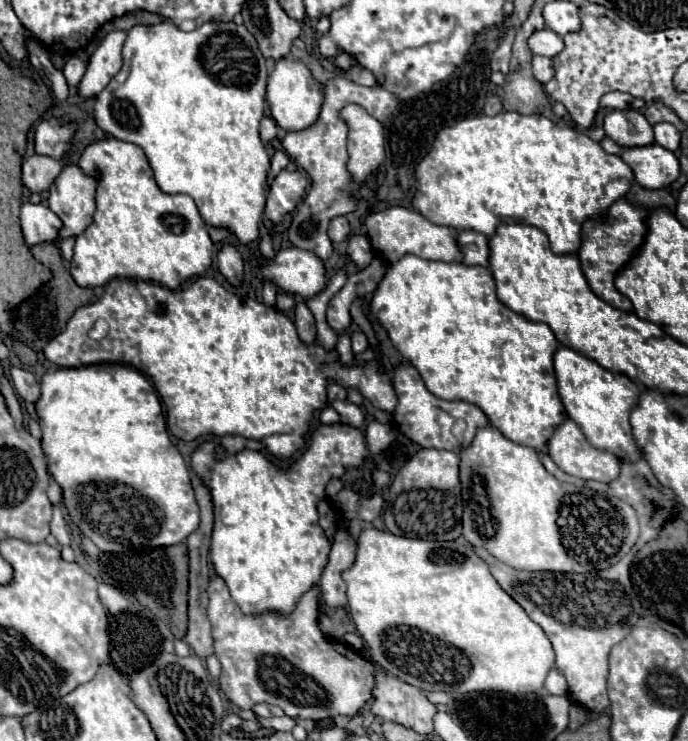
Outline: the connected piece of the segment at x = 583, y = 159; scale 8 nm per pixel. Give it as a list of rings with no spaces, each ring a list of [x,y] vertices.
[[[503,111],[495,117],[469,117],[453,127],[441,129],[433,141],[433,149],[417,165],[415,177],[419,189],[413,207],[435,225],[453,227],[457,231],[477,231],[493,237],[501,223],[527,223],[541,229],[557,255],[577,255],[581,249],[581,227],[587,219],[605,217],[609,205],[625,197],[635,179],[633,169],[619,157],[609,155],[599,143],[571,127],[561,127],[543,115],[521,115]]]

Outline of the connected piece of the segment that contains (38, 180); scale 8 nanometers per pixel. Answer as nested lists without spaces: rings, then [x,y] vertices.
[[[45,155],[27,157],[23,161],[23,183],[31,191],[41,193],[49,189],[49,185],[53,183],[53,177],[57,177],[61,169],[63,169],[63,163],[53,157],[45,157]]]

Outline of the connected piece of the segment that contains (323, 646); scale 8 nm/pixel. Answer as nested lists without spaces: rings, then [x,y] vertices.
[[[213,577],[209,583],[209,621],[213,625],[213,639],[215,639],[215,657],[221,661],[221,689],[229,701],[233,701],[241,709],[251,709],[257,703],[277,705],[285,711],[285,715],[293,719],[329,719],[329,717],[353,717],[357,711],[371,699],[375,671],[371,661],[363,659],[359,651],[347,647],[339,641],[327,641],[319,631],[319,607],[317,607],[317,589],[307,591],[295,611],[291,615],[245,615],[231,599],[225,581],[221,577]]]

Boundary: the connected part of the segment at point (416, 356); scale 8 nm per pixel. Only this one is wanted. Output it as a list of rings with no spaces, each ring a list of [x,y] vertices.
[[[405,255],[389,265],[383,281],[375,289],[371,315],[381,321],[393,345],[413,363],[433,395],[477,405],[489,417],[489,423],[507,439],[541,451],[553,431],[567,419],[553,369],[553,355],[559,347],[553,331],[545,323],[529,321],[505,307],[495,295],[495,279],[487,267]]]

